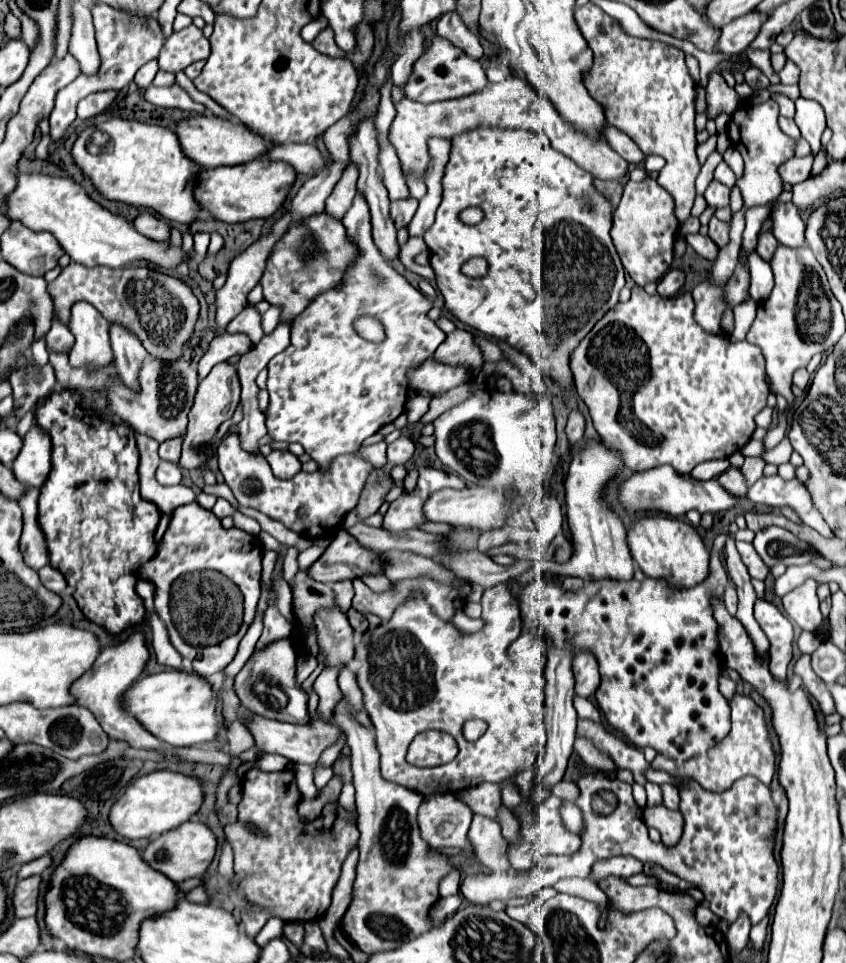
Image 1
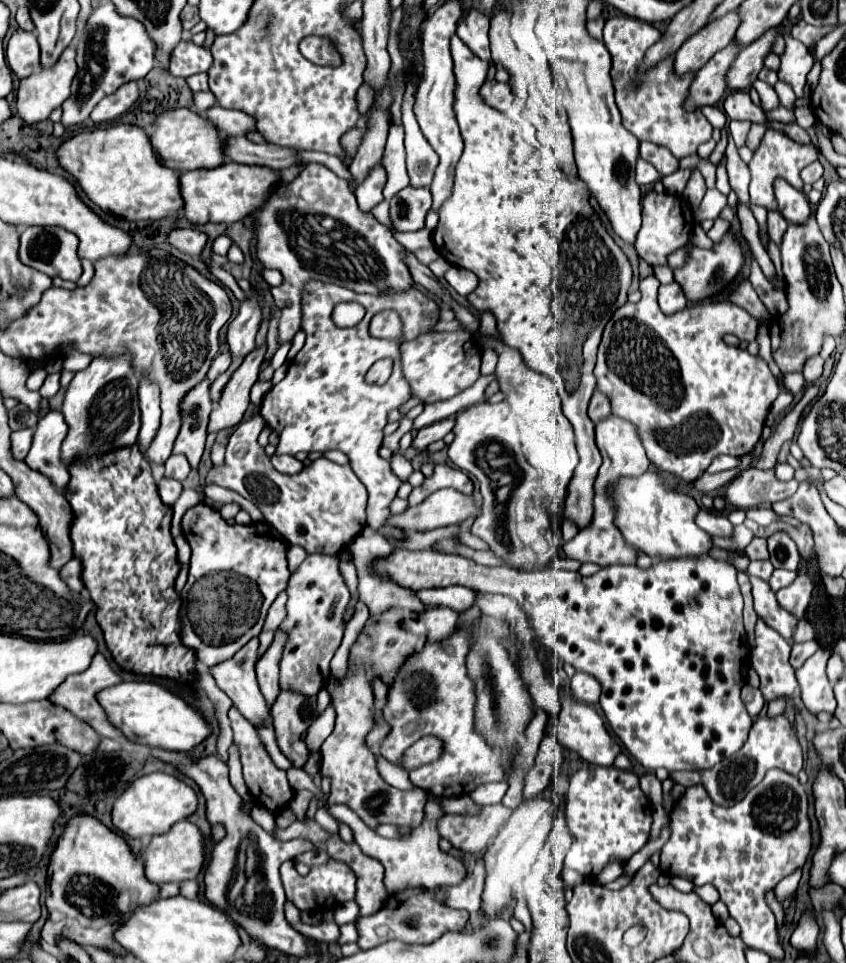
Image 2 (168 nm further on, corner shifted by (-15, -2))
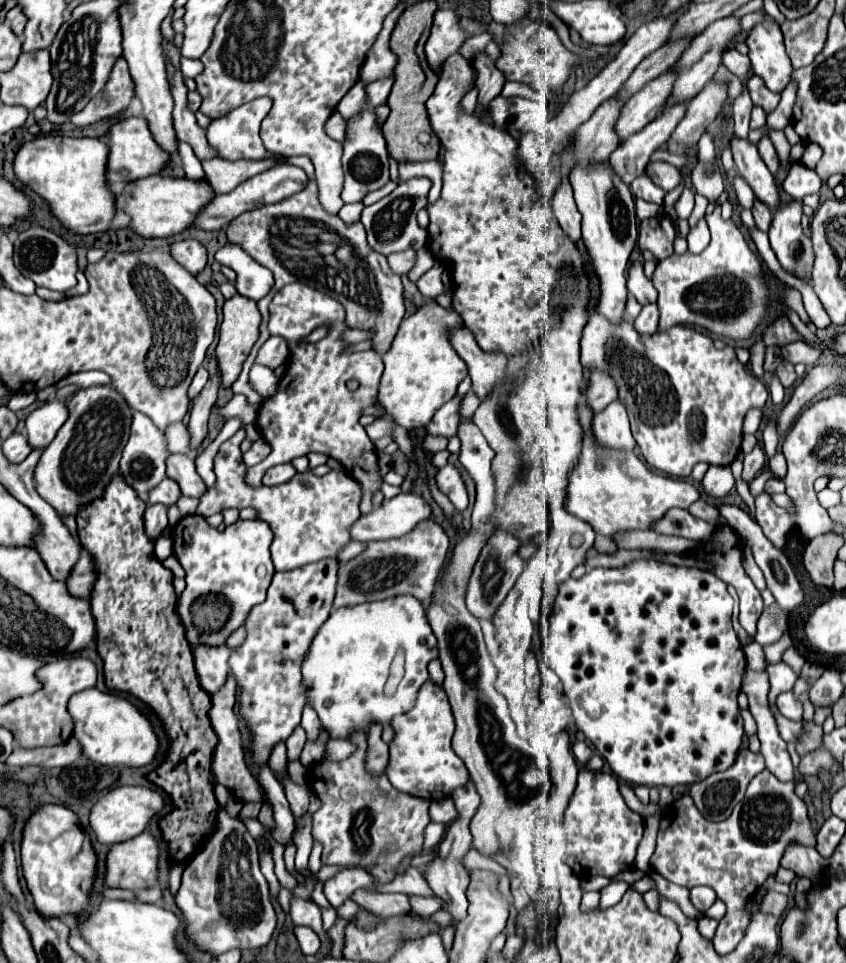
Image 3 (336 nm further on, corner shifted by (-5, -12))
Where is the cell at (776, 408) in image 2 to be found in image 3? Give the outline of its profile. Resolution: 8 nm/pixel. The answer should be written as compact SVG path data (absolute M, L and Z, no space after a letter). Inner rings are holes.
M777 375L773 376L769 385L769 393L771 393L771 399L773 399L775 405L781 405L781 403L783 403L783 399L785 399L785 389L783 389L783 385L781 385Z

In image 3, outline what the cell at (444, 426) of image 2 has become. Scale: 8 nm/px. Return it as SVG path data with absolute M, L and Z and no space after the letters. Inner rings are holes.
M455 395L451 401L447 401L431 419L429 427L425 427L425 435L435 435L435 437L447 437L451 439L457 433L457 425L459 425L459 403L461 403L461 395Z

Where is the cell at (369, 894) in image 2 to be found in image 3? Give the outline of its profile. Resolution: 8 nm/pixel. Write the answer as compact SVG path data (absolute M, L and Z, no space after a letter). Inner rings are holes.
M358 889L350 898L378 916L388 917L411 912L408 896L402 893L383 894L367 889Z

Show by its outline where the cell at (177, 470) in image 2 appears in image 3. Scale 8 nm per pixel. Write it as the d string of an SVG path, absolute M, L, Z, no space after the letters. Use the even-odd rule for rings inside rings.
M165 477L157 487L149 491L149 503L163 503L163 505L173 505L177 497L181 495L177 483L169 477Z

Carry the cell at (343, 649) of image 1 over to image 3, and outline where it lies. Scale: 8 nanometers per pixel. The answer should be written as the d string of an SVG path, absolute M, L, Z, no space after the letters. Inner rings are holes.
M353 735L349 739L355 745L355 751L351 757L343 761L329 761L323 759L311 769L311 787L313 793L319 797L321 807L313 813L313 839L323 845L323 863L325 865L359 865L367 869L371 875L375 875L381 883L391 881L395 877L395 867L403 861L401 857L405 851L401 851L405 841L405 831L425 831L425 827L431 823L429 819L429 801L399 793L387 777L387 771L381 775L373 775L367 771L367 735ZM383 849L391 849L391 855L383 855Z

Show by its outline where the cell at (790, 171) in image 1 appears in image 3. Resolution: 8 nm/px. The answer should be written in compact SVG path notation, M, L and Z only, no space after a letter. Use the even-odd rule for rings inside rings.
M793 163L787 179L783 181L783 189L797 201L801 201L805 195L817 193L821 189L821 179L813 169L807 169L801 163Z

